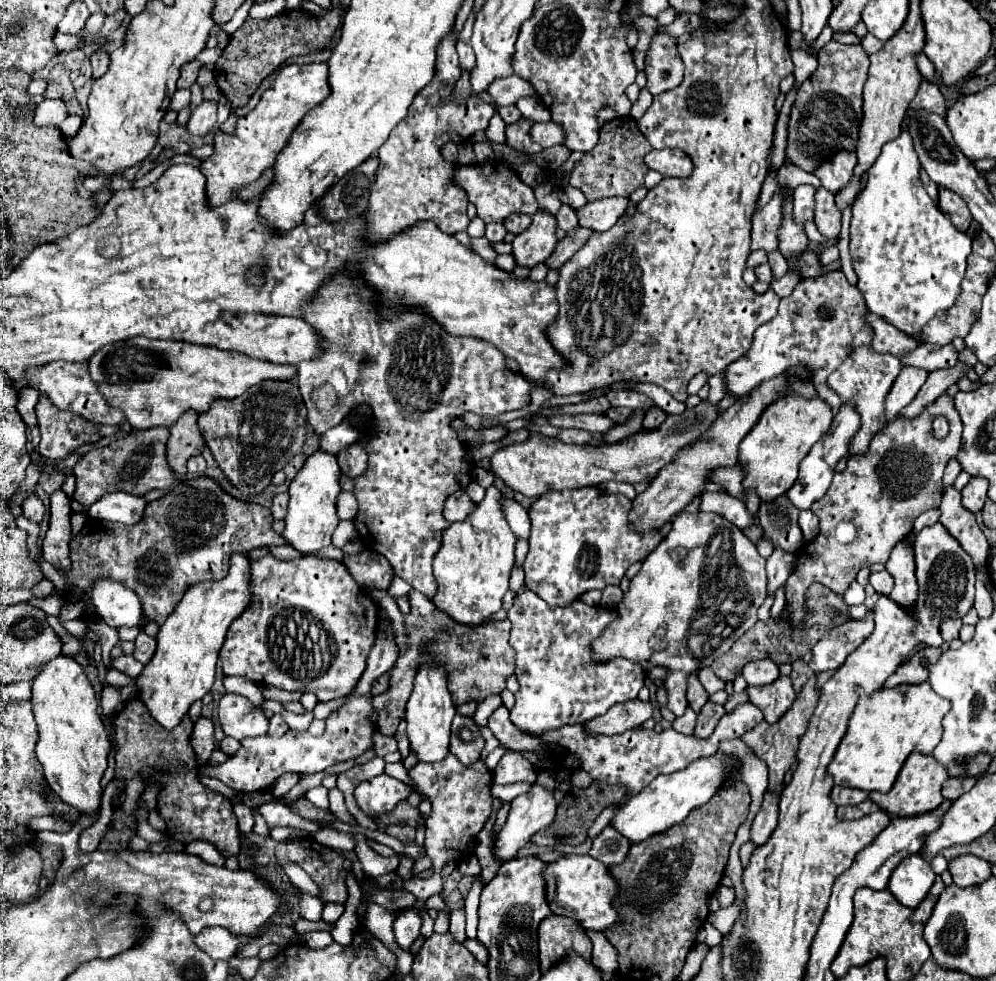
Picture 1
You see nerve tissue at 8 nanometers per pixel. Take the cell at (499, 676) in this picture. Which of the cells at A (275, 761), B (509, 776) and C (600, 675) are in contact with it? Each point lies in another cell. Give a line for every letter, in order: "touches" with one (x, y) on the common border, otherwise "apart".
A: touches (372, 703)
B: apart
C: touches (511, 645)

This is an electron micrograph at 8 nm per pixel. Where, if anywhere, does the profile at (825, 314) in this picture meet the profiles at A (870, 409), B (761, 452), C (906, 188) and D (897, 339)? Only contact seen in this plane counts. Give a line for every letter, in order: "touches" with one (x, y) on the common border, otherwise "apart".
A: touches (837, 367)
B: touches (827, 404)
C: touches (863, 297)
D: touches (869, 327)

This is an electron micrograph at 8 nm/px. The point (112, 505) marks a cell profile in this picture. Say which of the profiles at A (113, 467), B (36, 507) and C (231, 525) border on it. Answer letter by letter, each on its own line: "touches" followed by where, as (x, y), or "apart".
A: touches (116, 492)
B: apart
C: touches (121, 522)

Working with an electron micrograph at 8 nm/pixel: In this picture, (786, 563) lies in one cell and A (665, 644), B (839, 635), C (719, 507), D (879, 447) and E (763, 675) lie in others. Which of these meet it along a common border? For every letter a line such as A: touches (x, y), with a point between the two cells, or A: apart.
A: touches (766, 577)
B: apart
C: apart
D: touches (793, 569)
E: apart

